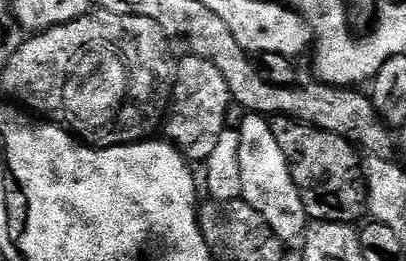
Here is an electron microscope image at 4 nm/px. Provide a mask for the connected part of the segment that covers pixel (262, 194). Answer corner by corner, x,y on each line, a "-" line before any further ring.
247,114
238,133
241,140
242,201
261,212
269,228
277,232
284,244
291,244
294,238
302,239
309,226
305,204
297,192
297,184
293,184
287,157
285,152
281,152
281,144
277,144
277,136
273,136
270,121
262,114

